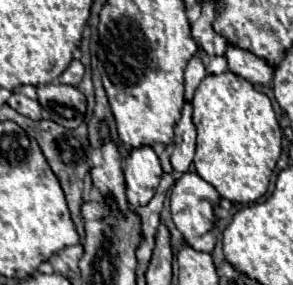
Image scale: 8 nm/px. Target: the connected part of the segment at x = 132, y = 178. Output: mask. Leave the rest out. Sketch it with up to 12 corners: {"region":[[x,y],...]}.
{"region":[[152,146],[124,158],[128,204],[148,204],[162,176]]}

